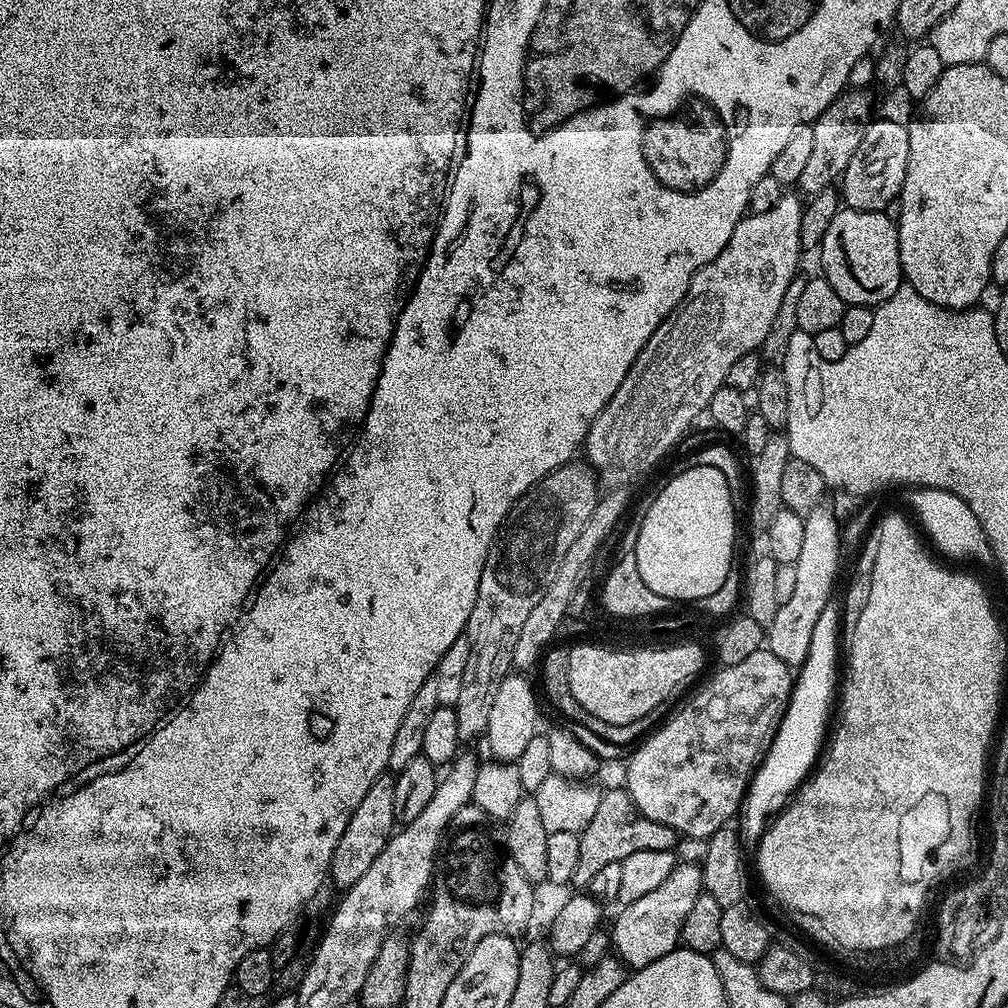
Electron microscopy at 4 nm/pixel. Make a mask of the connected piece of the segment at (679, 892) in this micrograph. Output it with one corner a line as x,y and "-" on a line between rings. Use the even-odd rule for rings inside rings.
677,863
676,869
658,886
658,890
652,890
643,898
638,898
638,902
630,902
623,905
616,916
616,921
610,924
612,934
612,948
615,955
623,960
629,969
645,968
650,966
650,962
658,962
666,954
670,954
681,943
680,935
682,934
682,922
686,922
686,914
694,906
694,901
700,897
704,891
704,874
699,863
684,864

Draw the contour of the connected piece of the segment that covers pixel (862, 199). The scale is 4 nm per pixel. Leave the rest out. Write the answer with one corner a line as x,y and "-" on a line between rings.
873,119
864,128
864,137
854,154
850,158
850,166
846,166
842,177
842,200
847,207
854,210
867,212
883,212
884,207
891,200
896,200
900,195
906,166
910,154
910,138
907,127
896,120

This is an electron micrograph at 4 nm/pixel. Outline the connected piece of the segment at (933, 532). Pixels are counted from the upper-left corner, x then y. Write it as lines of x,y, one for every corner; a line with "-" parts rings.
915,487
908,496
908,504
914,512
913,517
919,529
926,532
927,541
934,544
933,549
941,556
952,560
970,560
980,564
992,564
994,557
985,530
969,504
949,491
937,488

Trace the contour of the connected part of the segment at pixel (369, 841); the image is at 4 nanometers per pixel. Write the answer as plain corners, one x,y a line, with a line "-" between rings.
385,774
369,783
362,802
358,802
358,810
354,810
354,814
334,850
328,870
331,883
332,881
336,883
340,890
352,888
354,882
358,882
358,878
362,878
362,874
366,874
366,870
370,870
374,858
378,858
378,854
382,854
385,844
397,827
392,809
392,781
393,777

